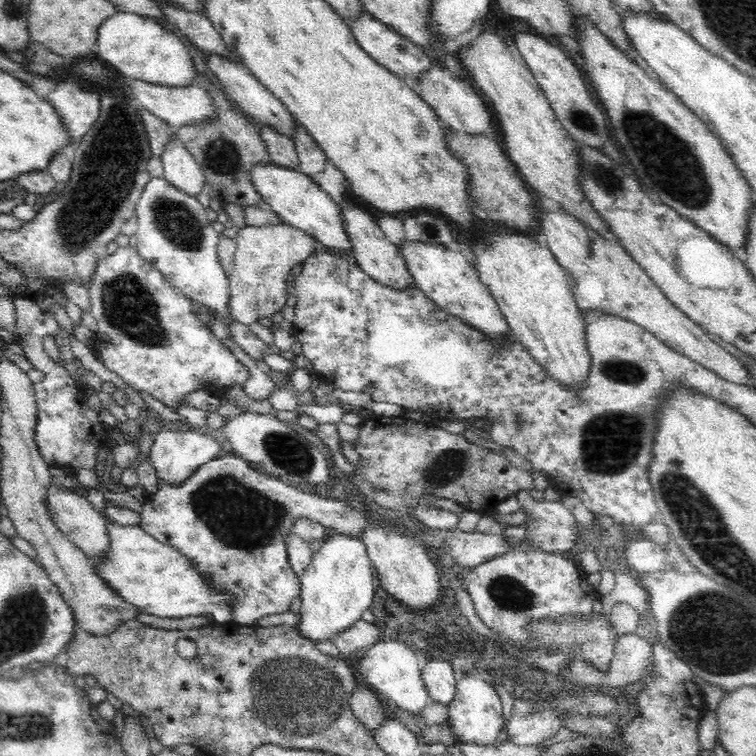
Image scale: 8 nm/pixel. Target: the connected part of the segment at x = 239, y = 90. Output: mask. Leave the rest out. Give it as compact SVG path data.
M216 53L209 54L207 64L214 76L216 76L222 83L222 86L224 86L227 98L236 102L236 105L240 107L240 112L250 118L255 124L272 127L276 129L276 131L280 131L282 135L291 138L296 126L294 116L288 112L284 104L276 99L276 97L251 73L251 70L246 65Z

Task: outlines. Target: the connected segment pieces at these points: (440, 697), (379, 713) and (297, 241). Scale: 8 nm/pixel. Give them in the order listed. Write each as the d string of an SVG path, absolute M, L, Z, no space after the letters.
M441 658L432 659L425 664L421 670L421 675L430 700L448 706L457 690L452 664L449 661L443 661Z
M362 684L356 685L349 703L356 718L359 718L360 722L370 729L372 736L373 732L384 724L384 720L386 720L384 708L376 697L376 692L372 692L370 688L366 688Z
M284 222L270 226L241 226L235 239L237 250L229 277L229 318L251 325L260 318L281 311L289 296L287 275L296 264L302 264L315 251L317 241L312 235Z

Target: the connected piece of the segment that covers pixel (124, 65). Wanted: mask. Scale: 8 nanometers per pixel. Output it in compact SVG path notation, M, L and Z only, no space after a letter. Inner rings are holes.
M117 12L114 16L104 19L98 30L95 51L122 76L152 84L189 87L198 75L194 61L180 38L164 24L138 14Z

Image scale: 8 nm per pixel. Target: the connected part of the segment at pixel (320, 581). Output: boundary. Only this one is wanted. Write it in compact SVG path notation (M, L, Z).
M334 531L332 536L325 538L321 543L318 552L313 554L310 566L304 571L302 577L299 578L301 583L301 608L300 608L300 626L298 631L306 639L310 641L330 641L331 638L341 630L348 628L361 618L362 613L372 606L372 596L374 596L374 584L372 583L372 576L374 576L374 565L368 557L368 549L364 541L360 537L352 537Z

